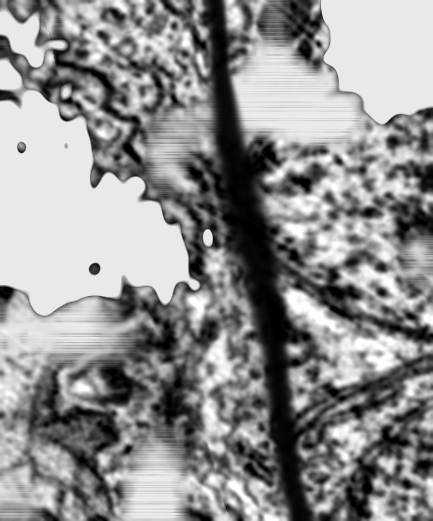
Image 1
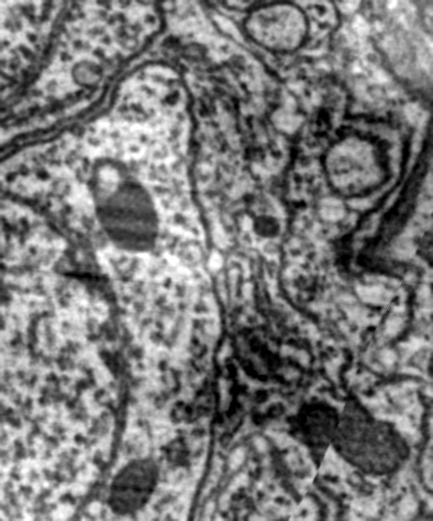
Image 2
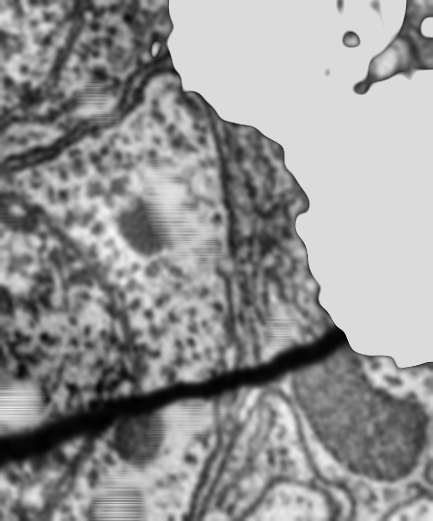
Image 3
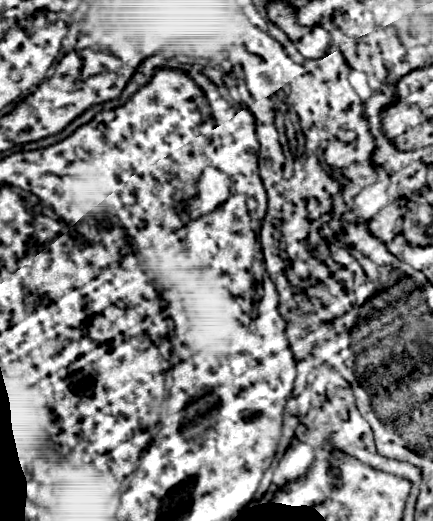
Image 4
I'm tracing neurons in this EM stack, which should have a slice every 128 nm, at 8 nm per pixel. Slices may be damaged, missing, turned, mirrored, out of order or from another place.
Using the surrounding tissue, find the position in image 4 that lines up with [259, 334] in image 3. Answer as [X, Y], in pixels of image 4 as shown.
[295, 278]

